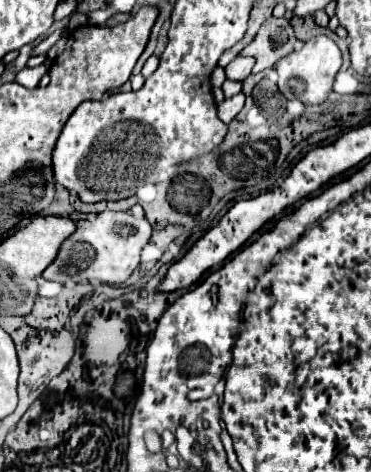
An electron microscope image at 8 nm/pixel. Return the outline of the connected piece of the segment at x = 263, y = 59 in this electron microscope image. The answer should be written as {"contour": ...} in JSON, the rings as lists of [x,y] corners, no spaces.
{"contour":[[[270,17],[258,31],[256,39],[242,51],[242,55],[256,57],[256,65],[252,73],[260,73],[264,69],[274,67],[282,57],[294,51],[296,47],[294,27],[288,19]]]}

